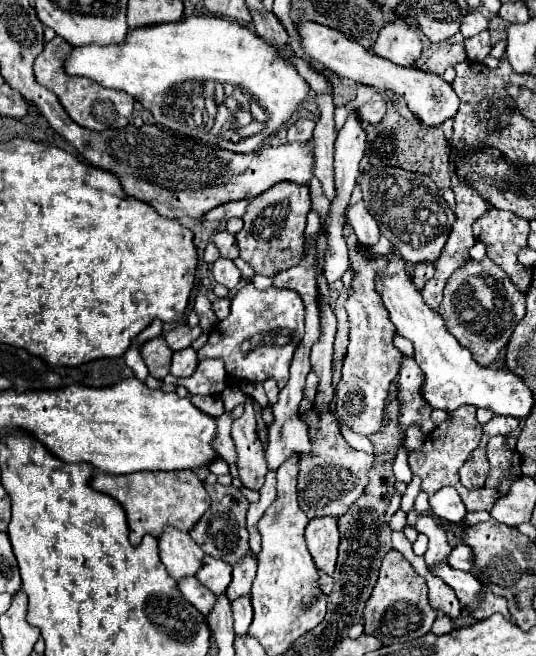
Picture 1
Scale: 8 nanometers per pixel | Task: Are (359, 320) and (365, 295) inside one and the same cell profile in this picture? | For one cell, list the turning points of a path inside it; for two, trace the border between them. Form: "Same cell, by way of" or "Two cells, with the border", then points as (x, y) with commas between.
Same cell, by way of (352, 300)

